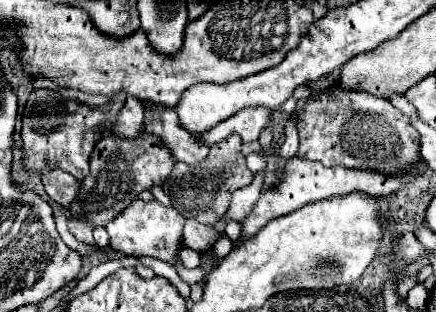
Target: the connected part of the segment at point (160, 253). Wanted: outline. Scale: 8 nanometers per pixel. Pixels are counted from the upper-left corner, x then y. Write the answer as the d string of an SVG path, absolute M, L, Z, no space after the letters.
M133 200L115 220L111 220L105 228L109 232L109 246L125 256L153 256L163 262L179 262L179 250L181 250L181 234L183 234L185 218L169 206L163 206L159 200Z

